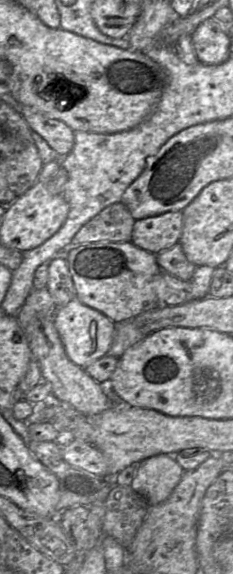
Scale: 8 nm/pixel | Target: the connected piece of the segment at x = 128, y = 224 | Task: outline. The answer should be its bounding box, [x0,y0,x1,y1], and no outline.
[72,202,135,246]

